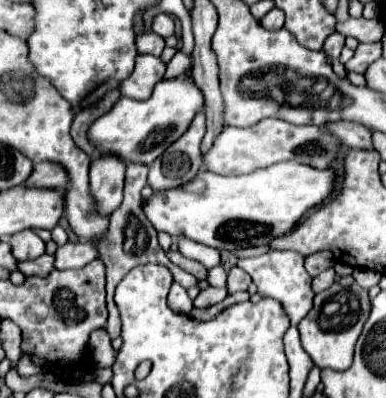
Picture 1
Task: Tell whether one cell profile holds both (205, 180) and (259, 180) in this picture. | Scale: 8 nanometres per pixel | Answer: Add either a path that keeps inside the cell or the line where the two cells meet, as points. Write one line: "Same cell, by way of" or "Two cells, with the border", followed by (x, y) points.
Same cell, by way of (232, 186)

